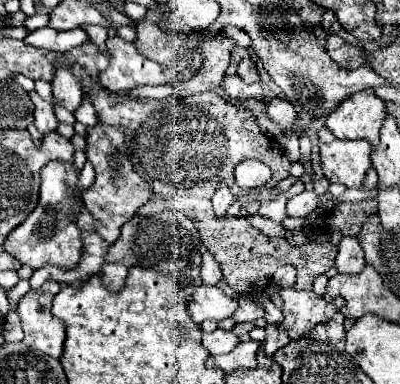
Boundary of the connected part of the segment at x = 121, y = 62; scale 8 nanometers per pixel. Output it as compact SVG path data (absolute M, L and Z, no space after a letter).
M119 36L107 40L109 48L109 66L99 74L99 82L109 92L125 92L137 86L157 86L157 84L171 84L191 78L195 72L185 68L181 72L163 70L153 60L141 56L133 42L123 42Z

